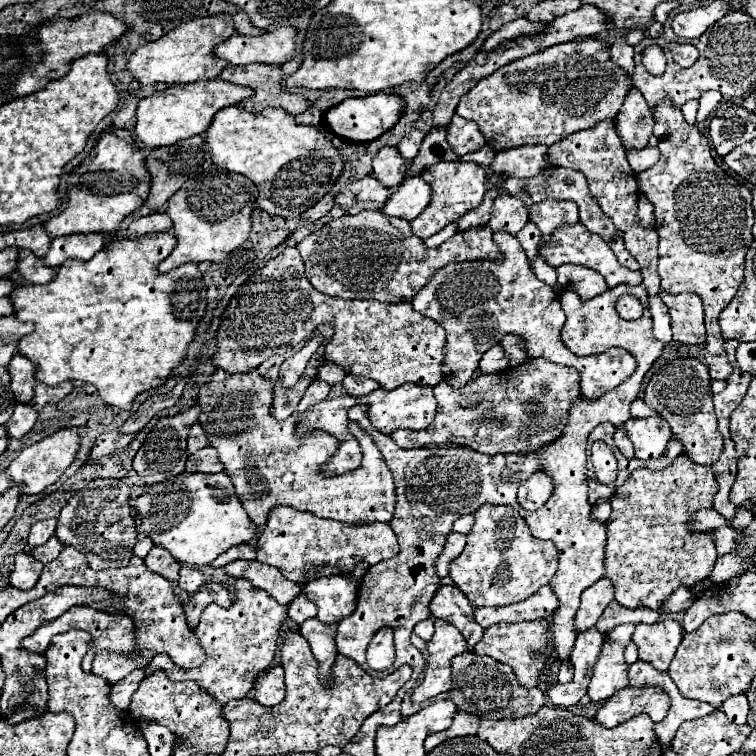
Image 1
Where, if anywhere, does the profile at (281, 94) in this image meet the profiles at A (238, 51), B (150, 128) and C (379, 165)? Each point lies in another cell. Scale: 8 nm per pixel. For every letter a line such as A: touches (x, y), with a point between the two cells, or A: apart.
A: touches (254, 63)
B: touches (238, 84)
C: apart

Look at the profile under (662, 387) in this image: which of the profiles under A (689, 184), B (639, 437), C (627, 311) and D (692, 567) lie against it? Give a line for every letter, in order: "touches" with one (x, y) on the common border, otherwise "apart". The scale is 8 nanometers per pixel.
A: touches (708, 372)
B: touches (667, 423)
C: apart
D: touches (693, 460)

